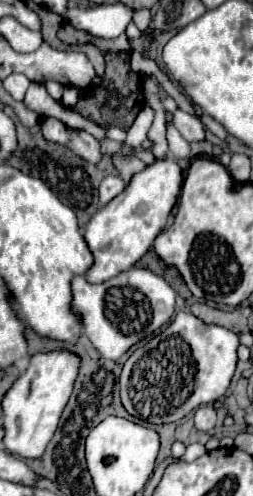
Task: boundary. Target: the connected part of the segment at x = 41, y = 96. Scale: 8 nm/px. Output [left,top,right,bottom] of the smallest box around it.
[25,83,107,141]

